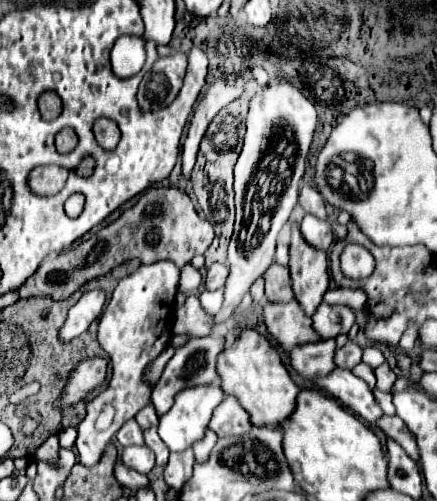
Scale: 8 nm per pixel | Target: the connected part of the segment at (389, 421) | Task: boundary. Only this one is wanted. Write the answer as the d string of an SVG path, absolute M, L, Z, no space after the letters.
M384 415L382 421L378 421L378 427L380 427L388 437L392 437L394 441L398 441L398 443L404 447L404 451L420 465L420 451L418 451L418 445L416 445L416 437L408 433L404 421L400 421L398 417L388 417L388 415Z

